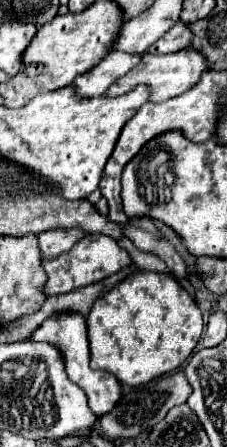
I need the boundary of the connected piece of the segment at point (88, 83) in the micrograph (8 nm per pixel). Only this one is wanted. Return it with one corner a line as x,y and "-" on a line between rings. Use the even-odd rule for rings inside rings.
111,51
109,55
105,55
105,59
95,65
91,71
79,75
73,85
77,95
81,97
99,97
105,93
105,89
109,89
109,85
113,85
113,81
117,81
117,77
125,75
129,69
133,69
133,65
137,65
137,61
141,61
143,53
121,53
121,51

